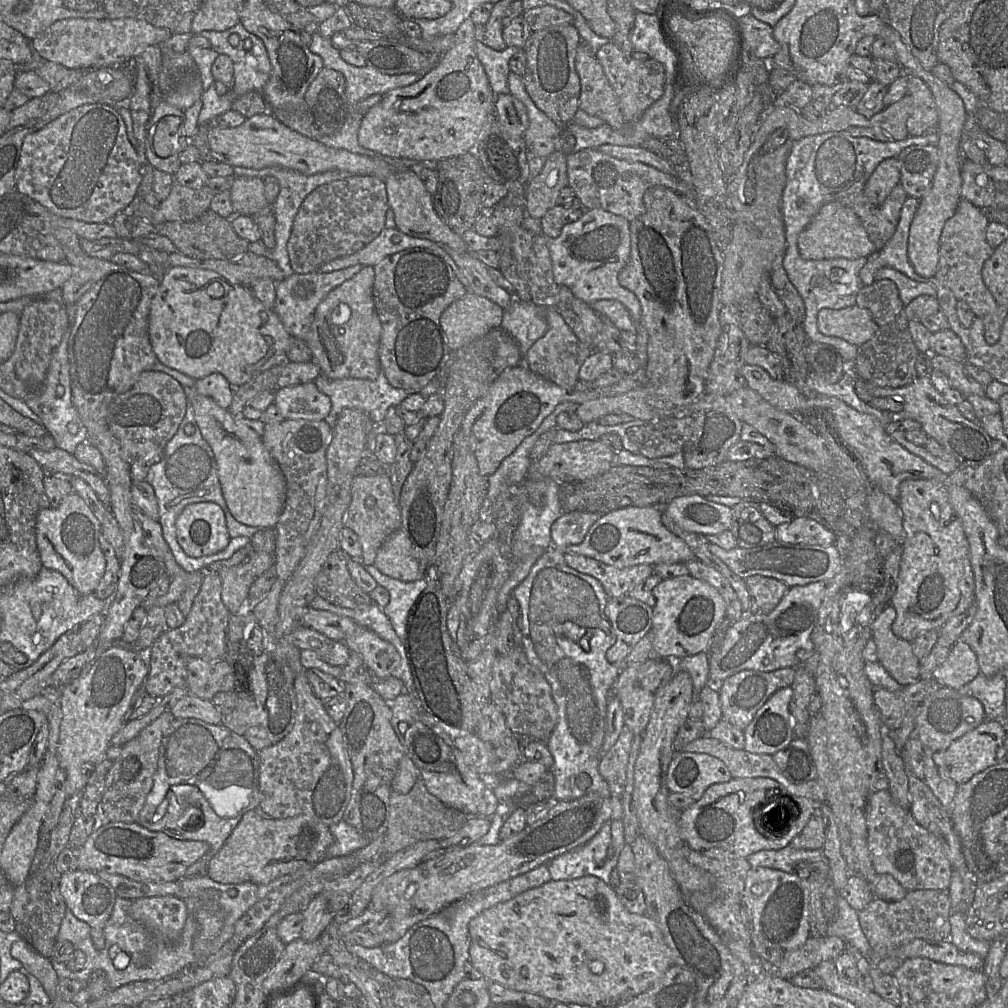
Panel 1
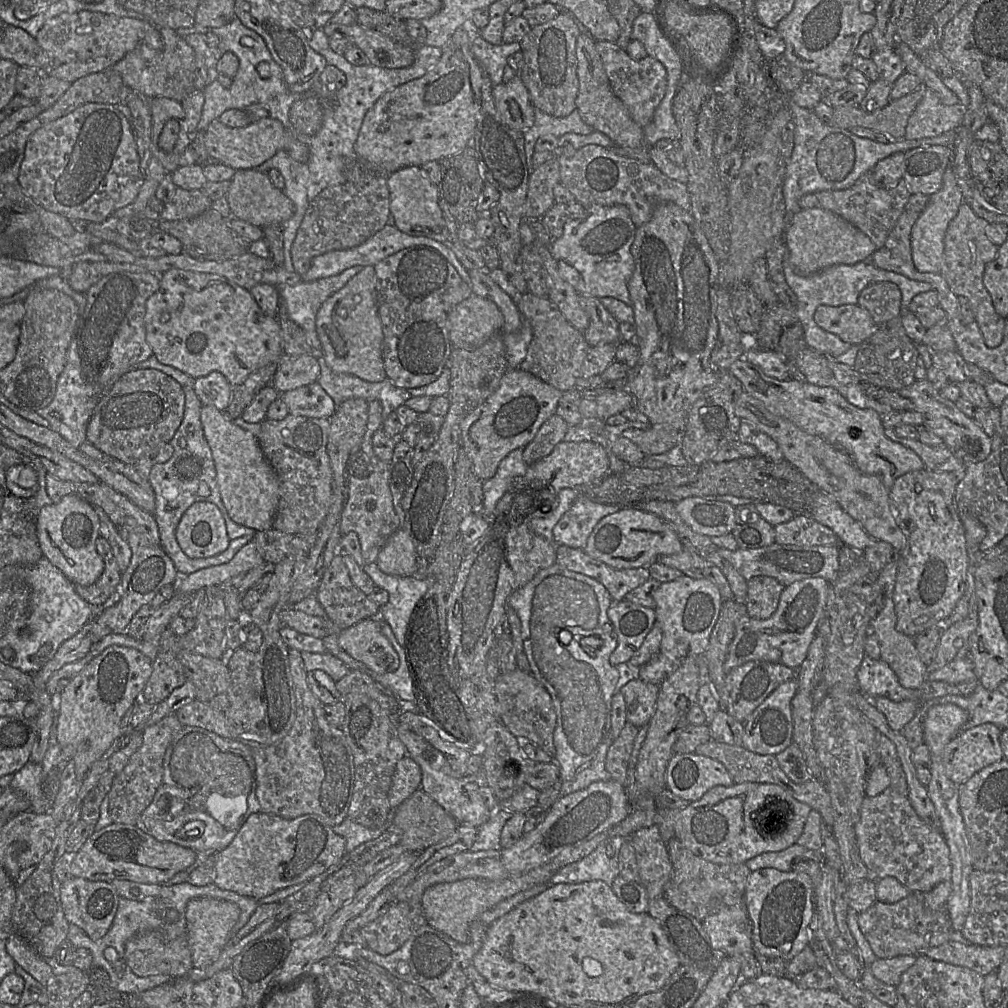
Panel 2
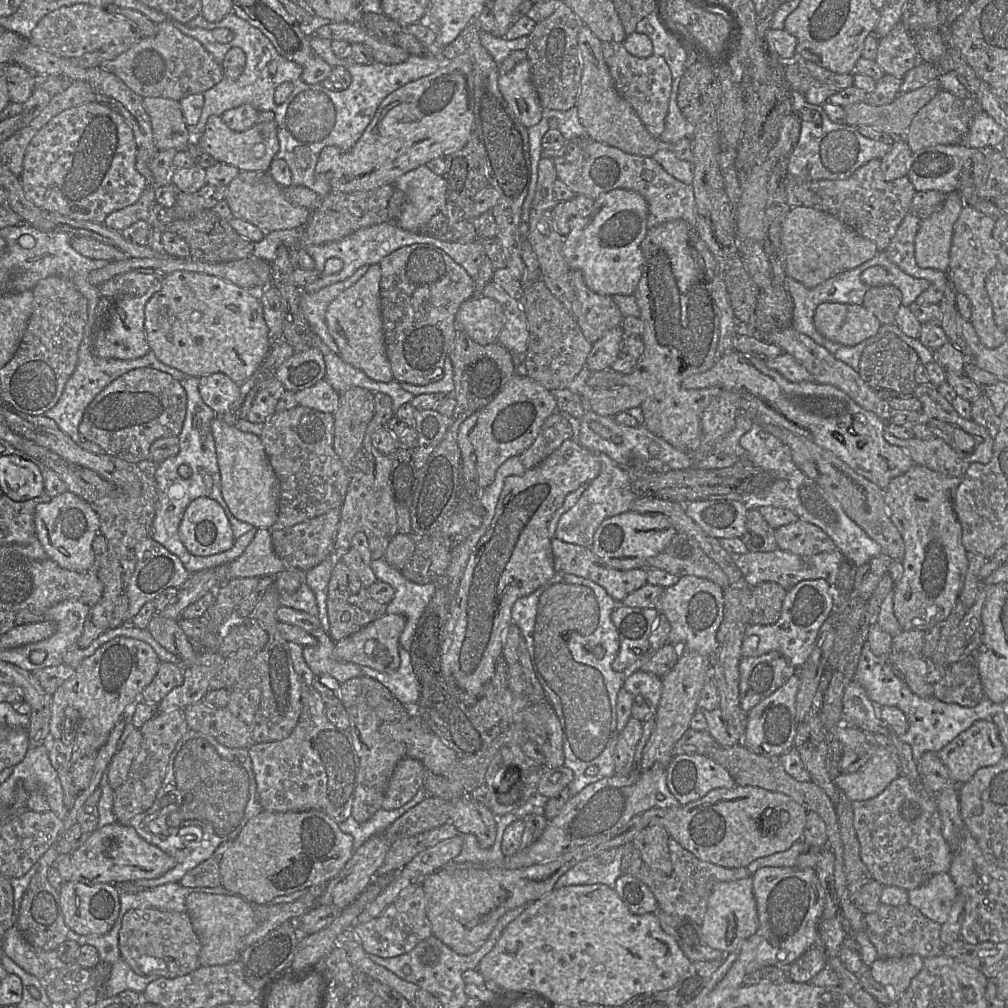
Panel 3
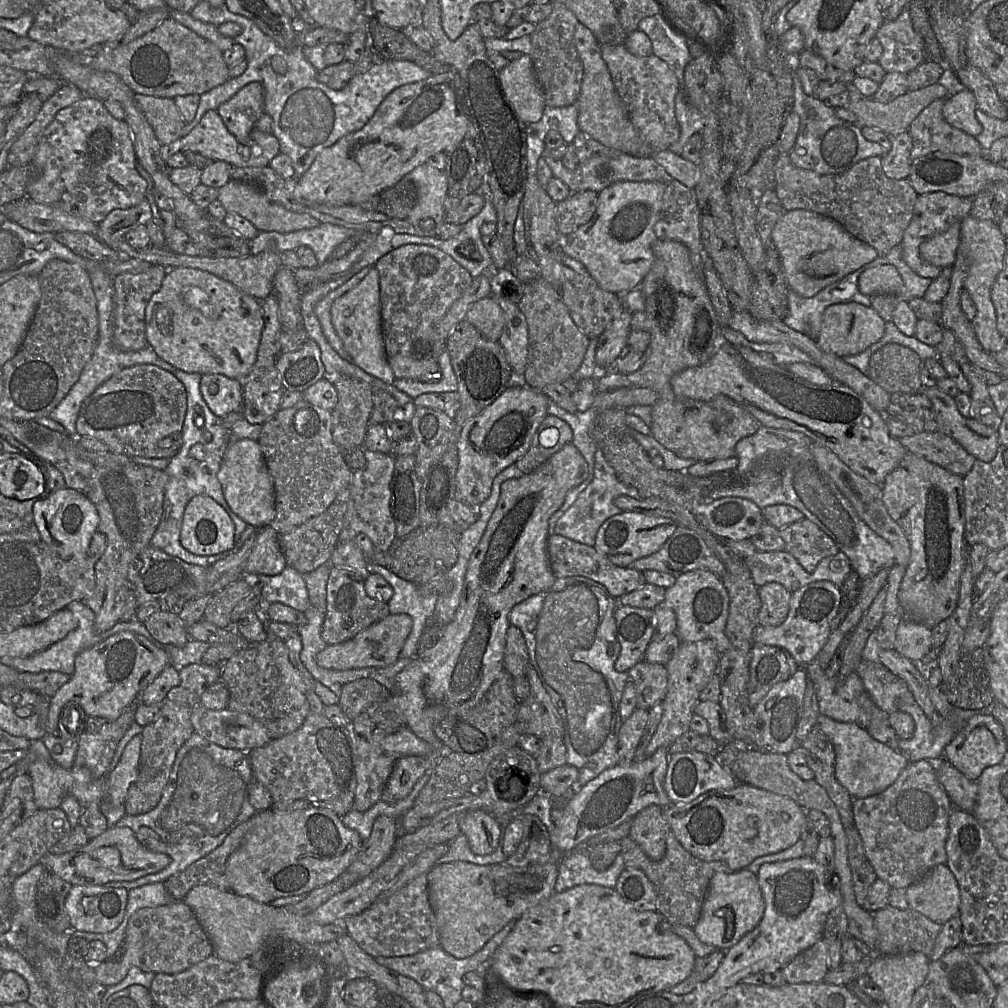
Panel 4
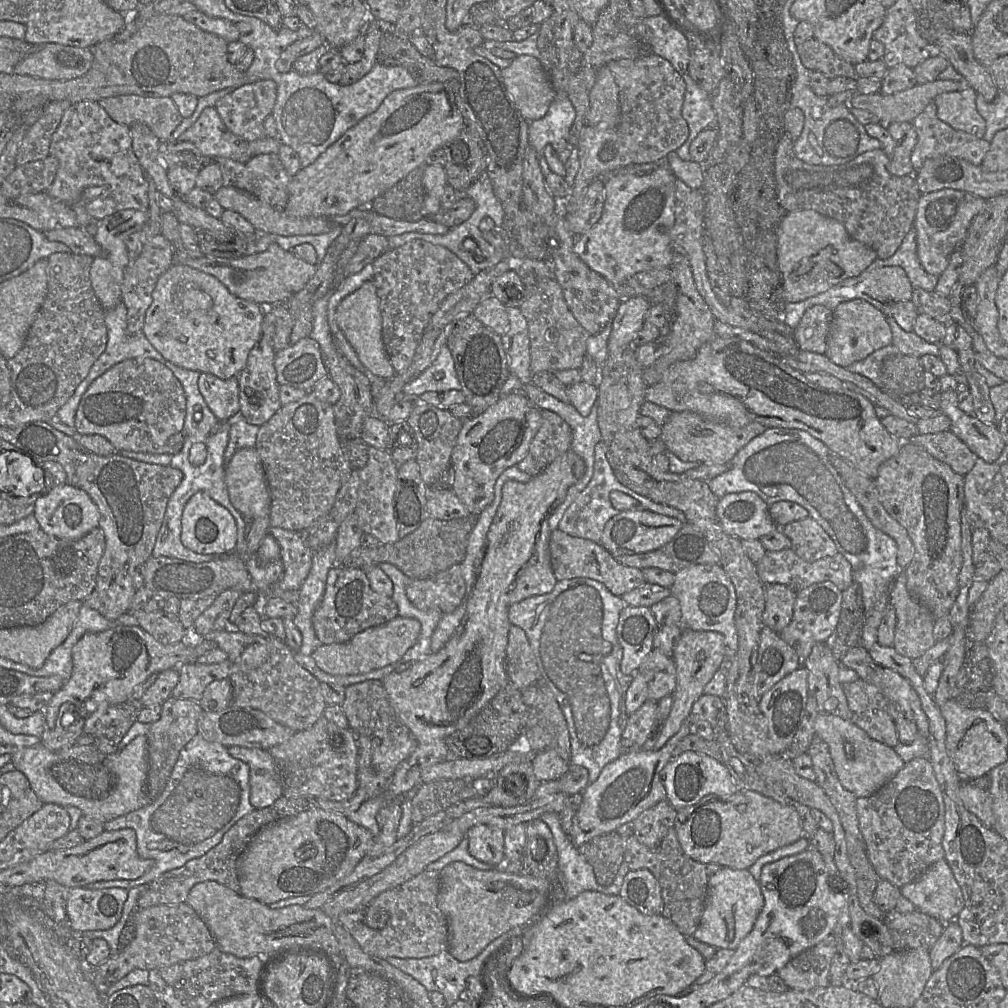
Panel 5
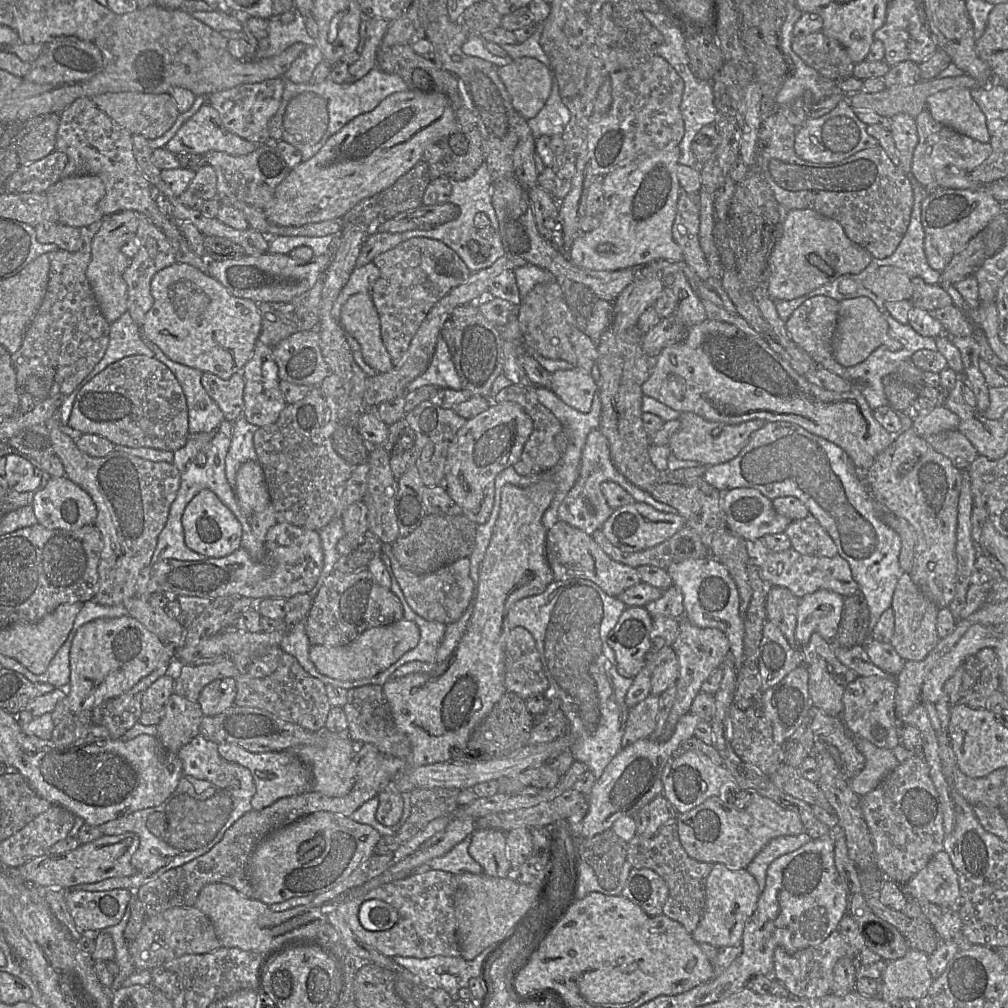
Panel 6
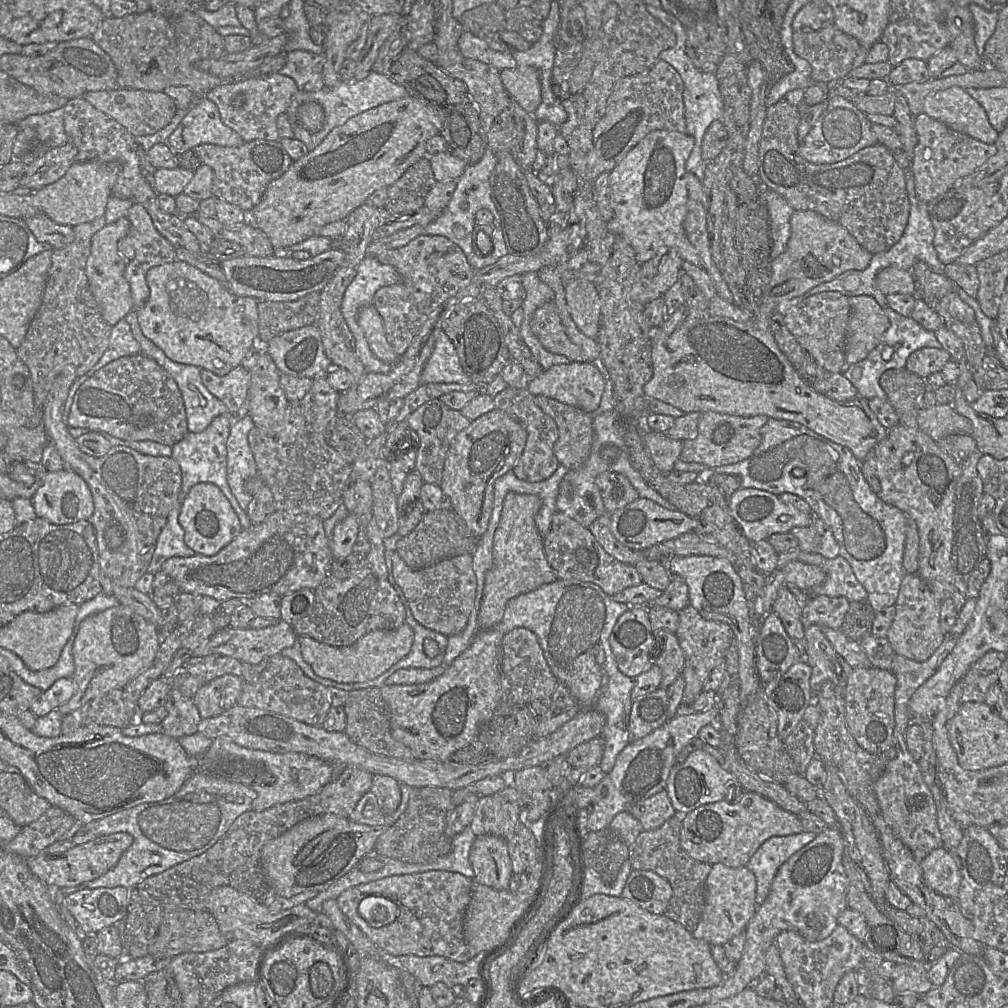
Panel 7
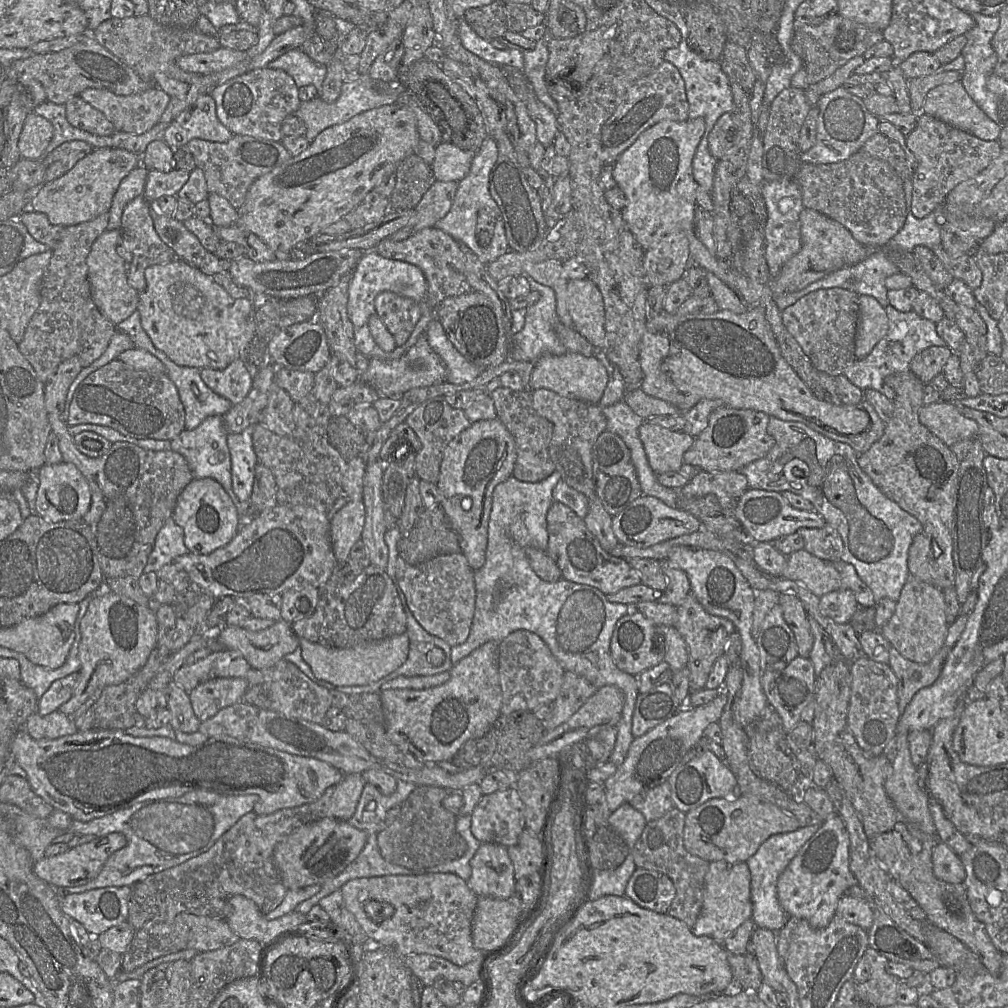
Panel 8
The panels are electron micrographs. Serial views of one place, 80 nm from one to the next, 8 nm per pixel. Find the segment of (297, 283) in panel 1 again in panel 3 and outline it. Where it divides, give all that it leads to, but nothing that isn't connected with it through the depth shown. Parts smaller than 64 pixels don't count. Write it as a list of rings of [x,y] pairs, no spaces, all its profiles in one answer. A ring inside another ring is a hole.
[[[369,266],[360,267],[344,281],[334,283],[314,293],[303,293],[301,295],[300,309],[306,322],[311,330],[337,355],[339,355],[339,349],[326,324],[325,314],[327,307],[340,293],[354,285],[367,272]]]

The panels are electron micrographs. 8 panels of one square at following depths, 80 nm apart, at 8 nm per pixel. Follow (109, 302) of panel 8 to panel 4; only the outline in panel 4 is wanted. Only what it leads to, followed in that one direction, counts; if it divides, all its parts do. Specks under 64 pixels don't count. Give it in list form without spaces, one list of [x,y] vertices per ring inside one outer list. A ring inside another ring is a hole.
[[[148,200],[127,209],[115,209],[98,224],[96,237],[109,247],[118,251],[118,245],[125,235],[139,225],[146,225],[152,217]]]

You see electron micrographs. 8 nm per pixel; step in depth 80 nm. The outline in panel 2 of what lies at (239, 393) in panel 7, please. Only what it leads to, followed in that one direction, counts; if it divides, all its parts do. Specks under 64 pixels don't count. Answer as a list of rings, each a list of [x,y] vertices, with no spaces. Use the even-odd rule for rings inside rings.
[[[218,371],[197,378],[193,386],[203,405],[213,405],[222,412],[229,406],[233,388],[228,379]]]

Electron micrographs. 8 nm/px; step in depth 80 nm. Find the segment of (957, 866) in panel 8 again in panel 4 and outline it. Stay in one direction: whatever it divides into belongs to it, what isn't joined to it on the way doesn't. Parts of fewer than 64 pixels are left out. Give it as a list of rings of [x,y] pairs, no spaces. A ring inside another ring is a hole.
[[[946,864],[933,867],[921,880],[905,889],[909,907],[941,925],[960,912],[960,889]]]

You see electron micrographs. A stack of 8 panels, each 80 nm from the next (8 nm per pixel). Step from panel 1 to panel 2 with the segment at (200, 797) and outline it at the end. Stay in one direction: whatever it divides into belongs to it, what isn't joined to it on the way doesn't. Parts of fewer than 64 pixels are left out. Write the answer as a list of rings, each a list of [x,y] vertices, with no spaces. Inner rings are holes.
[[[196,810],[199,821],[204,823],[203,826],[194,827],[183,833],[188,839],[180,840],[180,844],[190,847],[190,849],[205,850],[204,862],[211,856],[214,856],[224,848],[226,848],[234,839],[240,828],[226,829],[209,813],[203,810]]]

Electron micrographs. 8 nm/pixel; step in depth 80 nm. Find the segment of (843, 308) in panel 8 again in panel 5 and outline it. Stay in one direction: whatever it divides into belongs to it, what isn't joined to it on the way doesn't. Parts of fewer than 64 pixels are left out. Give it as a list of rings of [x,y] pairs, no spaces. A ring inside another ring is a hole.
[[[823,305],[808,308],[799,324],[792,330],[791,336],[798,348],[803,351],[824,354],[832,318],[833,311]]]

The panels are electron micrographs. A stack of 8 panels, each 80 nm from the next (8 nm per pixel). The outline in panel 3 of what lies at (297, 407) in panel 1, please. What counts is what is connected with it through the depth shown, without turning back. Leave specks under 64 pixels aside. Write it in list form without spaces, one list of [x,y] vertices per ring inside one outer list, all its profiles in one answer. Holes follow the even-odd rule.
[[[324,379],[295,392],[297,404],[319,412],[333,414],[339,407],[339,394]]]

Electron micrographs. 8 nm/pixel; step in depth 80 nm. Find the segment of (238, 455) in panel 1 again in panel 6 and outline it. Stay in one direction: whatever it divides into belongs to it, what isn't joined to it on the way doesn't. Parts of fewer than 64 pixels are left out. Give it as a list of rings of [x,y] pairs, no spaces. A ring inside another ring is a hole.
[[[258,461],[243,463],[236,474],[235,495],[243,513],[261,512],[270,504],[264,473]]]

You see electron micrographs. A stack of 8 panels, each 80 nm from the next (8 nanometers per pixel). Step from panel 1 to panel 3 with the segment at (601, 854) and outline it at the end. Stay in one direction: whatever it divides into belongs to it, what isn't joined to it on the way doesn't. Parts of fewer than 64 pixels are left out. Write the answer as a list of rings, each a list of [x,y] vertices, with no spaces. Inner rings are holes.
[[[623,850],[617,852],[614,860],[603,864],[597,855],[588,857],[568,871],[555,883],[555,889],[571,885],[590,885],[602,883],[615,889],[617,878],[622,875],[621,861]]]

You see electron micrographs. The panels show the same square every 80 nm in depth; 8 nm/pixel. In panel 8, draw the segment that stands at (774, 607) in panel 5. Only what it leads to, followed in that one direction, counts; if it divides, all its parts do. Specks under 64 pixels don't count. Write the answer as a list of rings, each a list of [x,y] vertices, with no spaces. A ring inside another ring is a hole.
[[[792,593],[779,594],[778,604],[781,606],[786,623],[794,633],[798,656],[809,658],[814,637],[809,624],[809,615],[801,600]]]

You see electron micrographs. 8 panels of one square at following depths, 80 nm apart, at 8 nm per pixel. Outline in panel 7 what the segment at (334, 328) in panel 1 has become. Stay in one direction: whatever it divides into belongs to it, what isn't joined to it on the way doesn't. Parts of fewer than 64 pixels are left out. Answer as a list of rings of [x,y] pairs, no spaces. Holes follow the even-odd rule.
[[[373,304],[360,309],[358,324],[362,328],[369,348],[376,358],[388,364],[397,361],[399,357],[387,341],[382,318]]]

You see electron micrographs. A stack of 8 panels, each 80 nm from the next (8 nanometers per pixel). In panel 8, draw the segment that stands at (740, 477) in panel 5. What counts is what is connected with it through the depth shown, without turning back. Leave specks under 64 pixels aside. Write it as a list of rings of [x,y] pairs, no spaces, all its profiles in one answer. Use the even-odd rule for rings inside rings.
[[[769,417],[767,433],[775,441],[773,447],[763,458],[740,470],[748,480],[749,489],[790,491],[811,502],[814,510],[841,536],[843,553],[840,560],[854,566],[860,579],[872,591],[876,602],[882,598],[897,602],[910,577],[908,551],[914,536],[923,532],[922,524],[874,485],[858,465],[858,454],[849,445],[832,440],[801,422]]]

